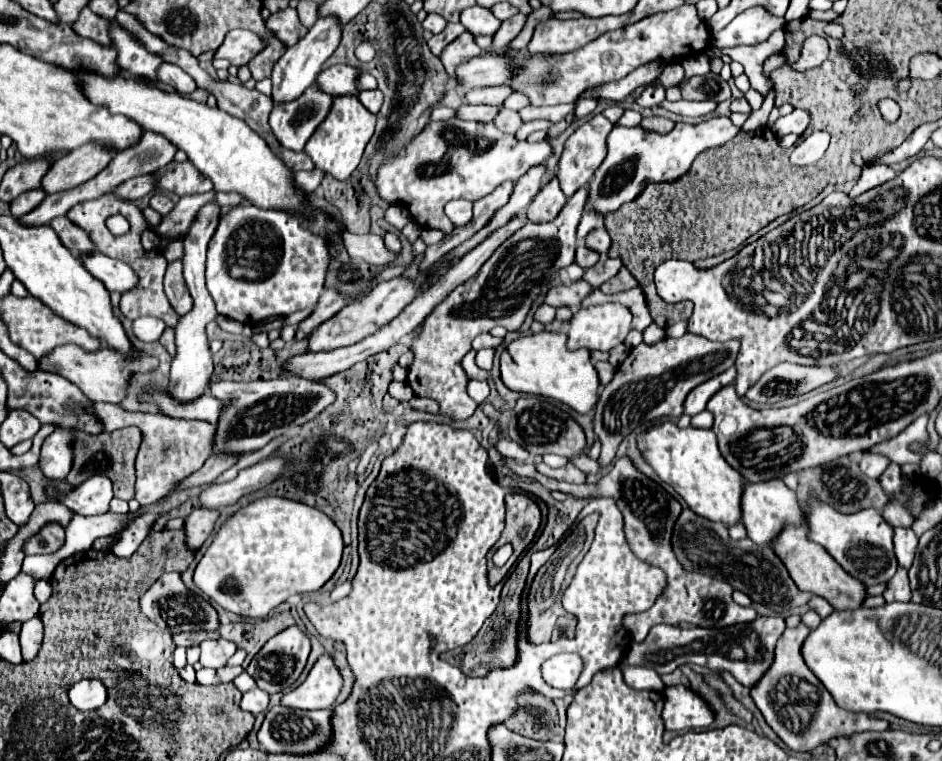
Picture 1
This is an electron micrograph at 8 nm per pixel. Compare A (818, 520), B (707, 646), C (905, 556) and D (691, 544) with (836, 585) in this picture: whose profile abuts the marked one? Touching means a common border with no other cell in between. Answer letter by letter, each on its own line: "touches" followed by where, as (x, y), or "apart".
A: touches (833, 557)
B: apart
C: apart
D: touches (788, 572)

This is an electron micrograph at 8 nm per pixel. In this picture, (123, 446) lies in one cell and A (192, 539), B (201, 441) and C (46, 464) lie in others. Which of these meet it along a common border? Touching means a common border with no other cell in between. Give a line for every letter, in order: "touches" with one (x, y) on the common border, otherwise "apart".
A: apart
B: touches (137, 451)
C: touches (71, 454)

